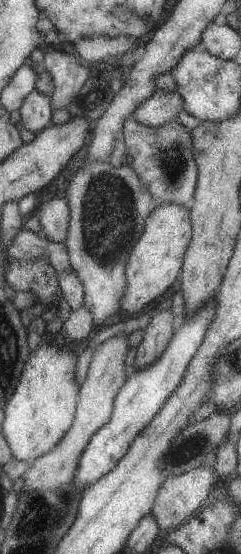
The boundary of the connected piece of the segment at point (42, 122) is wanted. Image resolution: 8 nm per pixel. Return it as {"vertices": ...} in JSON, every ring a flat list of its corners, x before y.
{"vertices":[[36,88,24,98,22,106,20,106,20,124,34,134,40,134,52,118,52,104,50,98,42,92,38,92]]}

